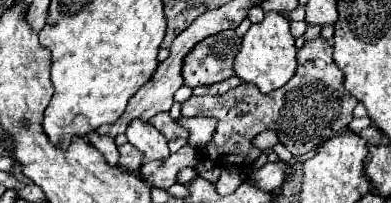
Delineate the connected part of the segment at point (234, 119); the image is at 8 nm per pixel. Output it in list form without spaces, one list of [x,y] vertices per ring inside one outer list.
[[[324,39],[306,41],[298,51],[298,69],[294,77],[278,91],[262,95],[256,85],[242,83],[236,89],[212,97],[190,97],[182,103],[182,115],[186,117],[214,117],[218,119],[214,139],[202,149],[202,157],[216,163],[227,165],[250,165],[262,151],[254,146],[254,137],[266,129],[278,133],[280,143],[296,157],[316,149],[336,133],[348,127],[352,121],[352,111],[358,105],[358,99],[342,89],[342,71],[332,59],[332,45]]]

